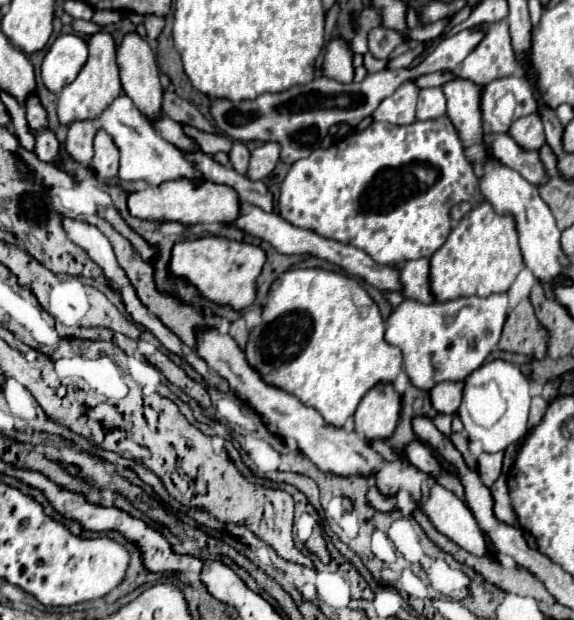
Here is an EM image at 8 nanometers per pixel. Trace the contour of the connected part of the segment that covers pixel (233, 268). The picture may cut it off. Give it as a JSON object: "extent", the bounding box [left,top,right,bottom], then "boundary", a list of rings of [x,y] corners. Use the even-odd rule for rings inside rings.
{"extent":[169,236,265,310],"boundary":[[[207,236],[207,238],[193,240],[193,242],[175,244],[169,270],[175,276],[183,276],[191,284],[195,284],[203,298],[207,298],[215,304],[231,304],[235,310],[241,310],[241,308],[247,308],[255,300],[255,280],[257,280],[263,264],[265,264],[265,252],[259,246],[235,242],[235,240],[229,240],[229,238],[221,238],[221,236]]]}

